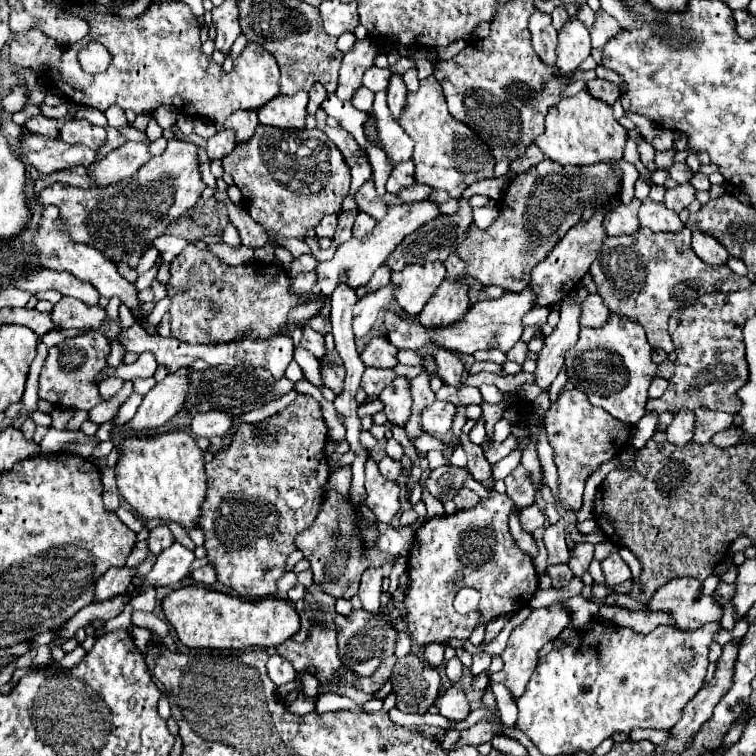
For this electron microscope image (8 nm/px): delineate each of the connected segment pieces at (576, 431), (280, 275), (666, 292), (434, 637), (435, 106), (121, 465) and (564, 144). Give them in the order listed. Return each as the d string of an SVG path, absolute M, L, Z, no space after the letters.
M576 389L560 393L556 405L546 411L546 435L554 449L554 463L558 467L558 499L556 503L566 511L578 511L582 507L582 493L586 479L614 455L618 455L628 443L630 425L612 419L606 411L592 407L588 397Z
M188 245L184 253L180 253L172 265L170 265L170 281L166 283L168 297L170 297L170 327L172 335L176 339L182 339L184 343L230 343L238 341L244 337L254 337L254 339L266 339L266 335L272 335L276 331L284 331L288 313L296 303L302 301L300 295L294 295L288 291L290 277L288 273L274 263L260 263L260 261L250 261L238 267L230 267L224 263L218 263L218 259L202 249L196 249L194 245Z
M638 229L632 235L608 237L602 243L598 257L588 269L592 281L598 287L598 295L604 299L604 305L618 313L636 319L648 335L648 343L654 349L672 353L672 341L668 335L668 315L688 303L694 303L704 293L714 291L736 291L750 287L746 277L734 275L726 265L706 265L690 249L690 231L676 233L654 233Z
M490 491L490 499L480 501L474 509L430 519L416 531L414 545L408 555L408 575L412 583L404 599L408 633L416 643L446 645L450 639L466 641L478 625L488 625L492 619L516 613L530 603L538 589L538 573L532 559L518 549L508 531L508 515L512 507L514 503L508 495Z
M434 75L420 81L420 89L416 93L408 93L408 107L404 109L404 119L400 119L400 127L414 141L412 161L416 165L416 183L444 189L452 199L460 199L462 191L474 181L494 177L496 161L492 159L490 149L478 141L478 135L468 125L448 113L440 83Z
M170 431L152 437L126 437L118 445L120 457L116 461L116 485L120 495L138 511L142 519L170 519L182 527L196 527L200 515L200 503L206 495L206 473L204 473L204 451L198 449L196 441L186 431Z
M580 91L572 97L562 97L560 103L552 105L546 115L546 129L534 143L542 153L560 165L592 165L592 163L614 163L622 159L626 145L626 129L614 119L612 107L600 99L594 99L588 91Z

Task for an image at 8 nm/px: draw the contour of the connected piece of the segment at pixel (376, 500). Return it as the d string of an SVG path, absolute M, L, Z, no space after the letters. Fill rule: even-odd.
M368 459L366 463L366 491L368 491L368 507L376 511L378 521L390 523L392 517L400 513L398 483L384 479L378 471L378 465L372 459ZM396 503L398 503L398 511L396 511Z

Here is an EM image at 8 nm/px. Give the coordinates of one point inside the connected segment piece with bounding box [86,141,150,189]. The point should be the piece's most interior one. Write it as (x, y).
(121, 163)

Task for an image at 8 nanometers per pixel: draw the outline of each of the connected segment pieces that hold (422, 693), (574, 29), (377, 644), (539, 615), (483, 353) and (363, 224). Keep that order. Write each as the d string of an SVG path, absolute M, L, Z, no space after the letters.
M414 653L396 661L390 681L392 693L396 695L396 709L404 713L426 715L428 707L438 697L438 669L424 667L424 661Z
M570 17L558 31L558 69L572 73L590 55L590 33L576 17Z
M360 609L360 611L354 611L350 617L336 615L334 623L338 631L338 657L342 659L342 667L346 671L352 671L354 675L360 675L360 677L368 677L376 671L382 657L394 655L394 641L398 631L392 629L390 625L380 625L380 621L374 623L372 613Z
M554 603L554 605L550 605L550 607L532 609L530 617L528 617L522 625L518 625L518 627L512 631L512 635L510 635L510 639L508 639L508 645L506 645L506 649L504 649L504 653L502 653L504 669L502 669L500 673L490 675L490 681L494 681L494 683L504 683L504 685L510 689L510 693L512 693L514 699L518 699L520 695L524 695L526 685L528 685L528 679L530 679L530 675L532 675L532 671L534 671L534 667L536 667L536 663L538 663L538 651L540 651L548 641L556 639L568 625L570 625L570 609L564 607L564 603Z
M499 349L493 350L479 350L473 354L476 361L479 362L494 362L496 364L502 365L507 361L506 354L504 354Z
M360 211L356 221L354 221L352 233L354 233L354 237L364 237L364 235L368 235L368 231L372 231L372 227L376 227L376 219L370 217L368 213Z

